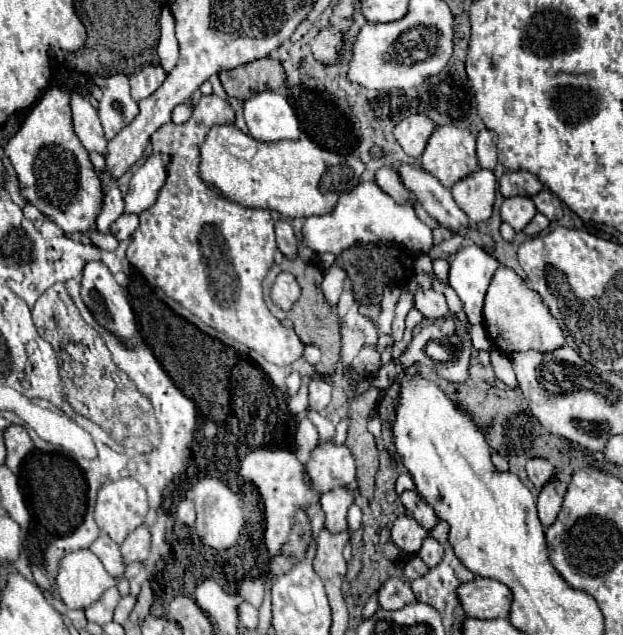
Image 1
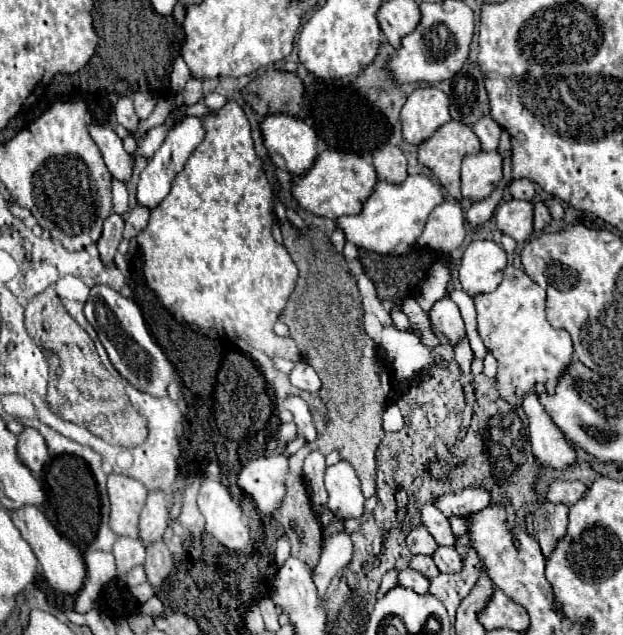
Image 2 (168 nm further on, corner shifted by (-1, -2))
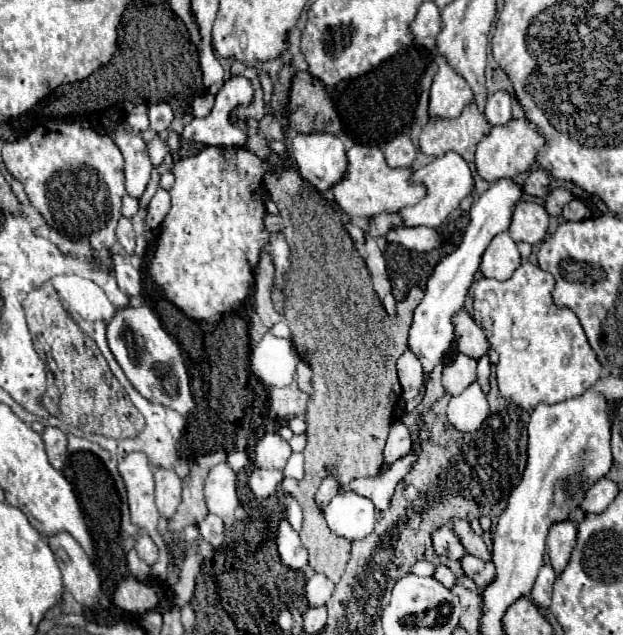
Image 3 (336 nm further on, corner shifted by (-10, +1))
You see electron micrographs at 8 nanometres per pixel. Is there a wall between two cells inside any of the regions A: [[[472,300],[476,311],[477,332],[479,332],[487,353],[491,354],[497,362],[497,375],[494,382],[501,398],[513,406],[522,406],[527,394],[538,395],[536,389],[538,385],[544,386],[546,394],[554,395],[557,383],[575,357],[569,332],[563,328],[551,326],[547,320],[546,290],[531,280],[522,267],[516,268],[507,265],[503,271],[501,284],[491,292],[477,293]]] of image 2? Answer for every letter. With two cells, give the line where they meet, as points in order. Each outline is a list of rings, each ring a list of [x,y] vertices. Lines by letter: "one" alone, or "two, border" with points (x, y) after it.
A: one

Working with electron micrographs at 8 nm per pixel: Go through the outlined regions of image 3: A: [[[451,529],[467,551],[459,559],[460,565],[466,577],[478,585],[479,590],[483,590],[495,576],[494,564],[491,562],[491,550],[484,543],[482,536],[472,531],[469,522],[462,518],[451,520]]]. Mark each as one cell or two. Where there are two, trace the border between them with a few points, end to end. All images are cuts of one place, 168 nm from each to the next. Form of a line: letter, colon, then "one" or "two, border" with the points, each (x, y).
A: two, border (466, 552), (478, 556), (490, 560)

